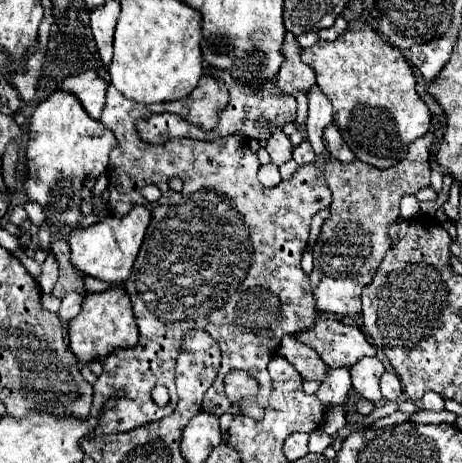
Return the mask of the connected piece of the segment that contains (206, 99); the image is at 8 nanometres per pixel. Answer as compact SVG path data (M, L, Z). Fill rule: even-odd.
M212 77L200 78L200 81L190 95L170 101L170 103L154 103L151 105L138 105L136 101L130 101L114 85L106 89L106 105L102 109L100 123L106 125L118 141L118 147L110 153L110 165L108 165L108 207L114 217L120 217L120 213L128 213L134 205L146 205L152 211L152 223L148 231L148 243L142 245L136 263L132 267L130 279L124 283L126 293L132 299L132 311L140 329L140 343L134 349L122 349L116 357L110 357L104 361L104 373L94 383L94 403L92 403L92 417L100 417L98 425L94 429L94 435L108 435L108 433L122 433L130 431L142 425L148 425L152 421L160 421L162 417L170 415L176 409L176 385L174 385L174 365L178 355L180 339L190 329L206 329L222 347L222 367L212 383L212 387L206 391L202 401L204 413L244 413L262 419L262 409L266 407L266 401L270 397L272 381L266 371L268 361L278 351L278 341L286 333L302 333L306 329L314 327L316 319L316 307L314 297L310 293L308 277L300 267L300 259L304 253L304 247L308 243L310 233L310 221L312 217L330 205L330 189L326 185L326 179L322 177L322 171L316 165L304 165L298 167L292 181L280 183L280 187L264 187L256 173L260 167L258 157L248 147L248 143L238 137L230 135L226 139L218 141L199 141L190 138L172 138L162 145L146 145L136 129L134 121L148 117L150 113L160 113L158 109L174 109L176 115L184 117L192 125L200 127L202 131L212 131L218 125L218 115L228 105L228 93L222 81L214 81ZM178 175L184 181L182 193L174 193L168 189L168 179ZM148 183L158 185L162 191L162 197L156 203L148 203L140 189ZM230 371L246 371L258 381L258 397L250 401L230 403L224 393L224 377ZM154 385L166 385L170 391L170 403L166 407L158 407L150 395ZM120 395L120 401L112 409L100 411L102 405L110 399Z

